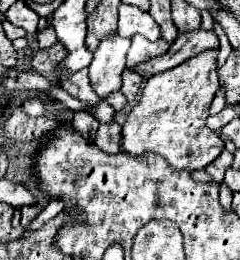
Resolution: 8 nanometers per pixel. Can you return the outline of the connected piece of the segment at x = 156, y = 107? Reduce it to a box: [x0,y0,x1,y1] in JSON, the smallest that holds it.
[122,51,224,171]

